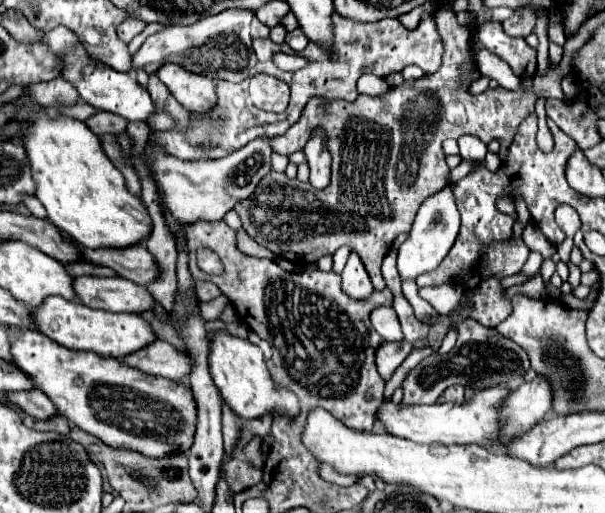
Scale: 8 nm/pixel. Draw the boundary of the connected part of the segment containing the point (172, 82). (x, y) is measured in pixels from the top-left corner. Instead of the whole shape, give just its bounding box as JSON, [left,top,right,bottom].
[156,64,214,112]

